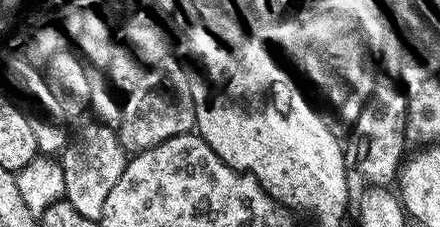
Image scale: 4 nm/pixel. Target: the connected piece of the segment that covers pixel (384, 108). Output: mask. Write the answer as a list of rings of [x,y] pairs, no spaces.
[[[387,77],[381,78],[372,96],[365,101],[362,113],[358,113],[350,125],[352,136],[346,139],[349,200],[359,201],[370,188],[391,188],[397,182],[400,168],[406,159],[404,147],[408,143],[408,93],[407,86],[391,83]]]

